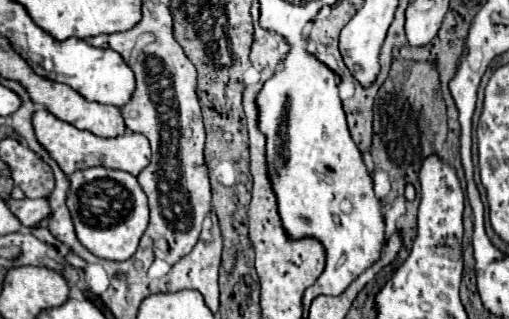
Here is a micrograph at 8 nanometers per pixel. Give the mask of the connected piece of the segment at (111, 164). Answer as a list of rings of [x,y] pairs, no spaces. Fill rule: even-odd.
[[[38,108],[34,112],[32,124],[34,124],[34,134],[38,136],[38,142],[42,144],[42,148],[48,150],[50,158],[56,160],[56,164],[64,174],[72,174],[76,170],[84,170],[90,166],[104,166],[104,168],[124,170],[124,172],[130,172],[132,176],[138,176],[150,162],[150,146],[146,142],[146,136],[142,134],[126,132],[116,138],[100,138],[54,118],[44,108]]]

